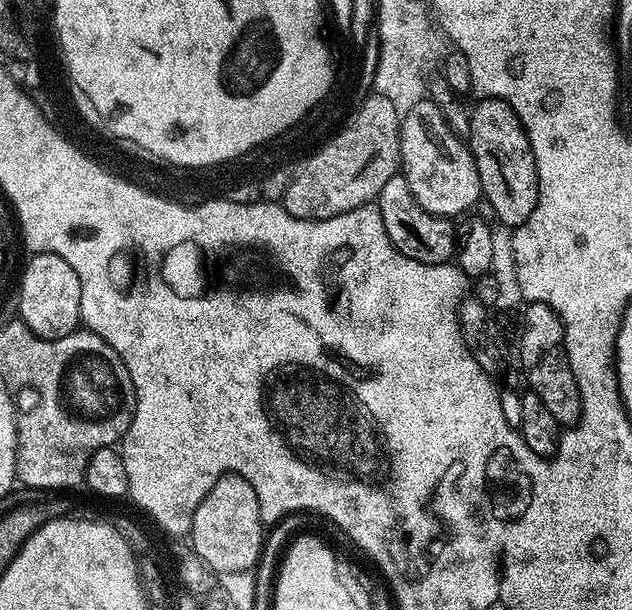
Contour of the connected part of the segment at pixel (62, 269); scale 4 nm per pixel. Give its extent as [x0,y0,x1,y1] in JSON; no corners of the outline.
[19,254,82,338]

